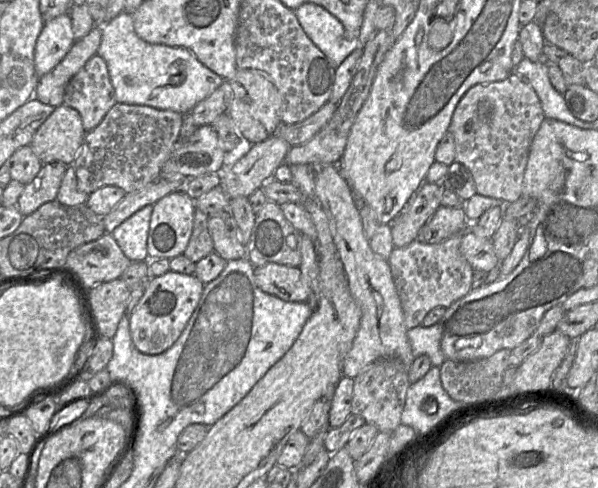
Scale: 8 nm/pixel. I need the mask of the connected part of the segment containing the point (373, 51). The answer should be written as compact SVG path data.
M392 27L384 30L375 30L375 33L365 44L362 57L352 78L351 84L340 100L332 118L313 138L305 143L292 146L285 157L284 163L287 165L338 165L347 144L350 129L361 109L363 103L368 98L370 89L385 53L394 44L395 39L392 34Z

